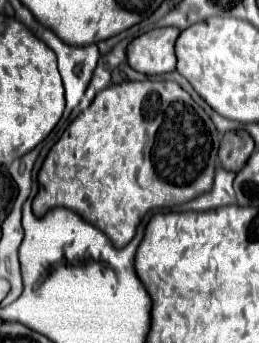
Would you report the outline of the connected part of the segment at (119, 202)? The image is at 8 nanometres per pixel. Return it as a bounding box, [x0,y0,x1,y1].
[32,82,220,248]

